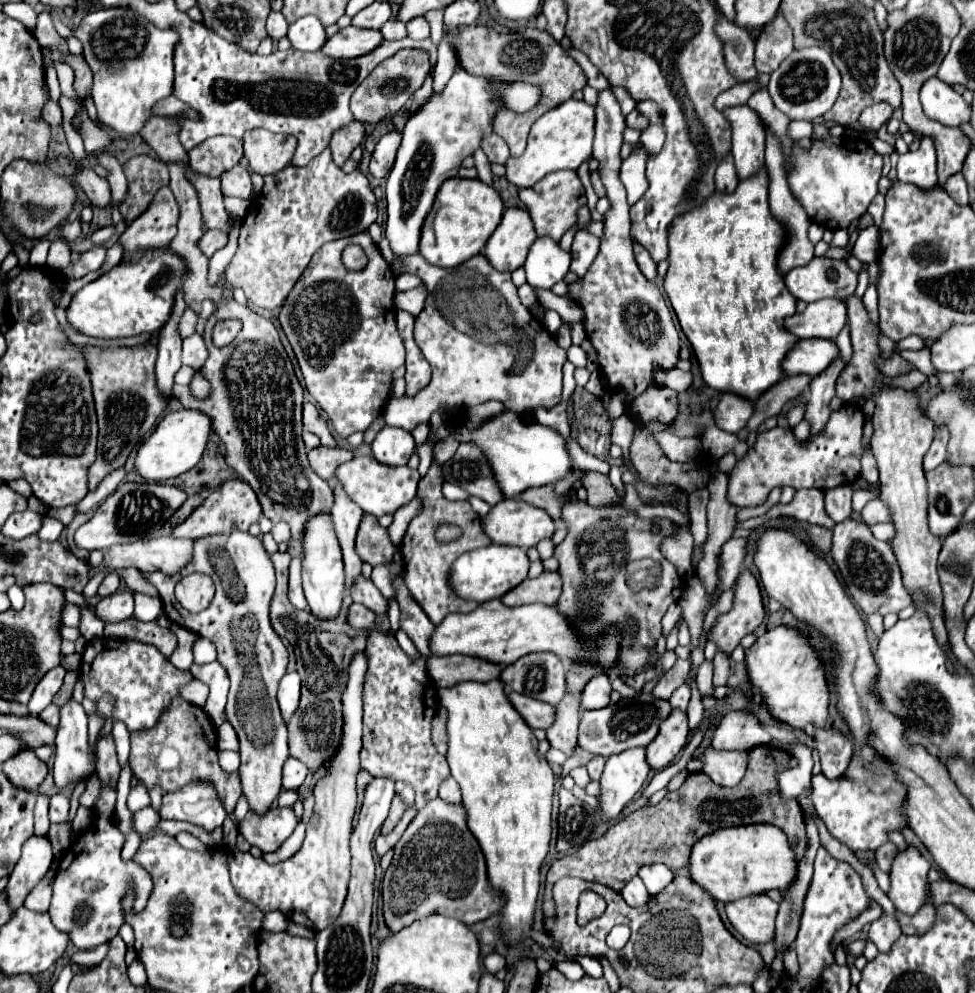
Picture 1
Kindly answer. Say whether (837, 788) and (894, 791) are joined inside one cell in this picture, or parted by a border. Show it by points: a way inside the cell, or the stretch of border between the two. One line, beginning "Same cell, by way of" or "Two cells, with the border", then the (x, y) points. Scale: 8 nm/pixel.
Same cell, by way of (872, 799)

